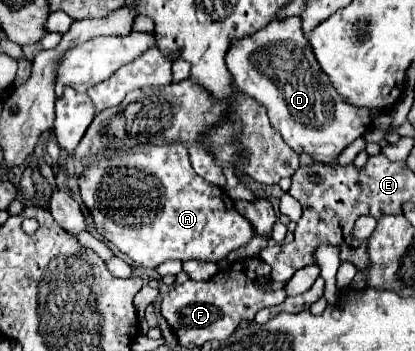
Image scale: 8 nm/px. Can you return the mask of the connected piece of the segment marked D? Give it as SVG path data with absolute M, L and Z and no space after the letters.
M298 16L270 22L268 26L264 26L256 34L242 38L242 42L234 42L232 50L228 52L226 62L228 62L228 70L232 70L232 74L234 74L236 88L266 106L268 118L274 124L276 132L280 132L284 142L298 154L302 154L302 152L310 154L316 162L334 160L348 144L352 144L356 138L364 136L364 132L368 132L372 126L370 124L370 110L344 102L344 98L332 86L328 74L324 74L320 70L320 64L312 52L308 38L300 30Z

